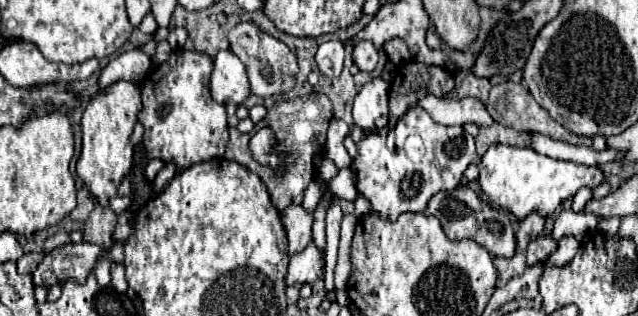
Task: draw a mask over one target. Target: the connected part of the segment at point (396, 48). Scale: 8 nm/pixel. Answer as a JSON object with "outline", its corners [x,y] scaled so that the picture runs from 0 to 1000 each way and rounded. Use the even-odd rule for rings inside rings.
{"outline":[[[624,117],[607,130],[600,155],[603,168],[607,168],[610,193],[613,193],[613,199],[619,199],[619,206],[629,206],[629,199],[635,199],[635,193],[641,193],[641,187],[644,187],[641,149],[638,149],[635,133]]]}

